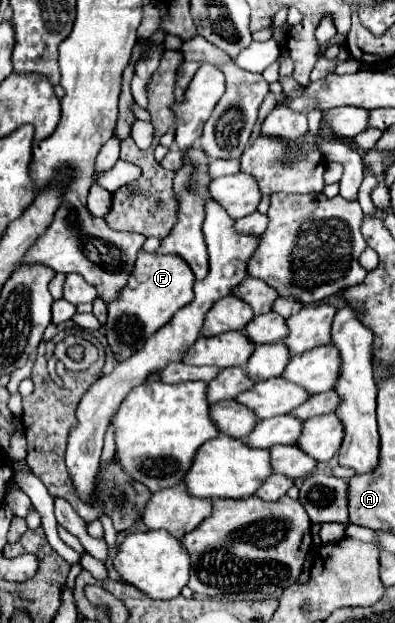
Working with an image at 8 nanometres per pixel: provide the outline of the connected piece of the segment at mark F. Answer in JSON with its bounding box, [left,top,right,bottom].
[105,252,195,362]

